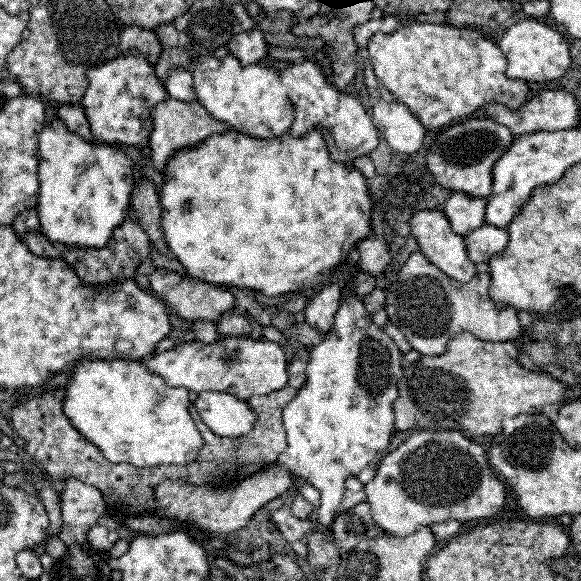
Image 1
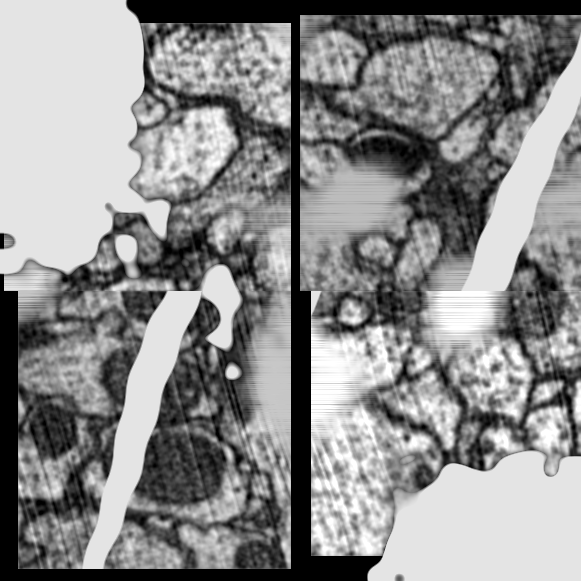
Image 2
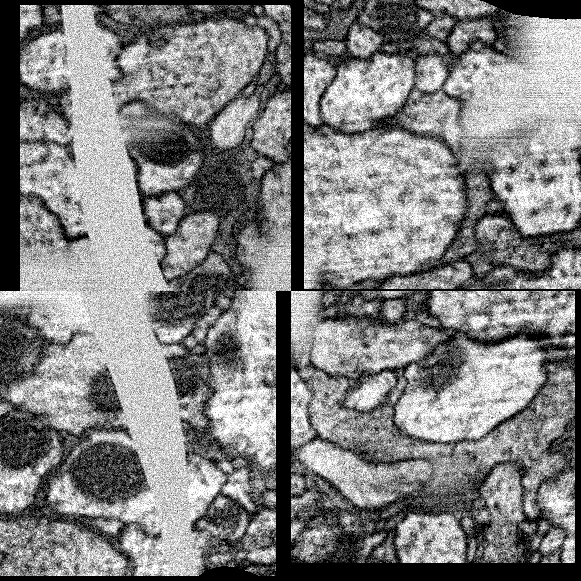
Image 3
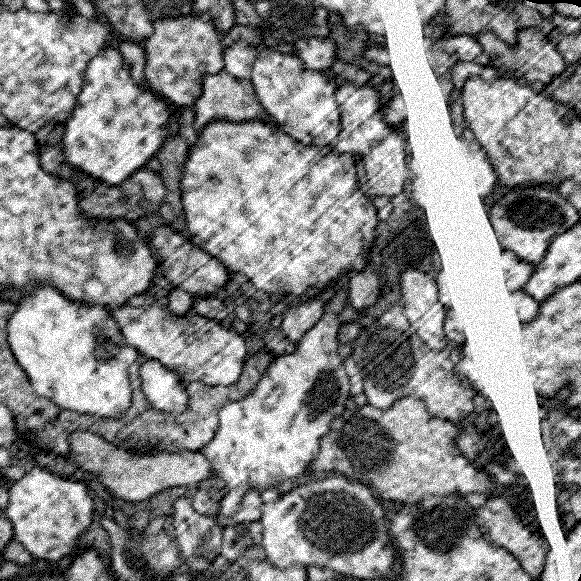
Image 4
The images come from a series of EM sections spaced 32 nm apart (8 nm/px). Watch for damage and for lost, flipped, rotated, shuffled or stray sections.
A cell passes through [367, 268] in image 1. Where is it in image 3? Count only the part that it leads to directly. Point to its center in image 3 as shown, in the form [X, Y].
[251, 247]

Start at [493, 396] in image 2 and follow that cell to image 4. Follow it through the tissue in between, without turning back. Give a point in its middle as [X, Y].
[179, 53]

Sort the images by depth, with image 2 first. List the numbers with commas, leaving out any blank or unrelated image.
2, 1, 4, 3

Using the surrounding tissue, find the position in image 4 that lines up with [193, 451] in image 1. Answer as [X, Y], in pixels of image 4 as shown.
[118, 411]

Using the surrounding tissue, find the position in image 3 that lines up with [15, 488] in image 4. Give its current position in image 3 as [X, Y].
[463, 540]

